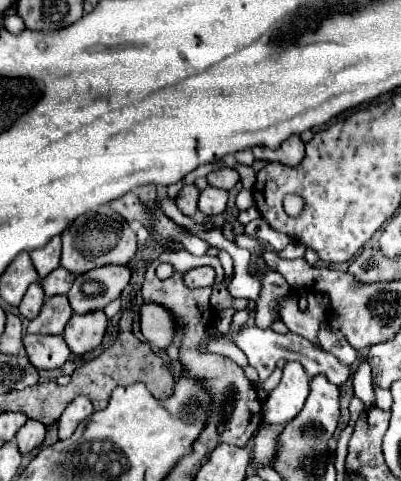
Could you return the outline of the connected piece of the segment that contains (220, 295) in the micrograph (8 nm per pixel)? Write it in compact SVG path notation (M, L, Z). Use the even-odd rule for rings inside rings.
M219 282L219 284L215 284L215 286L213 286L211 306L213 306L217 312L221 312L223 308L229 308L229 306L235 306L237 310L243 310L247 304L249 304L247 300L235 300L235 298L231 298L231 296L229 296L229 292L227 292L225 282Z

